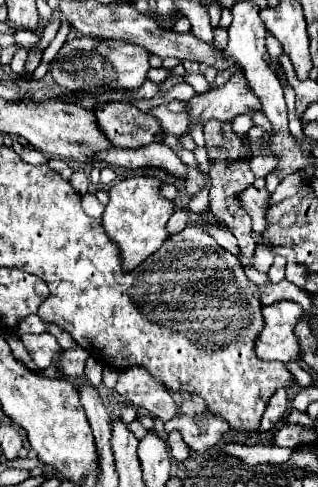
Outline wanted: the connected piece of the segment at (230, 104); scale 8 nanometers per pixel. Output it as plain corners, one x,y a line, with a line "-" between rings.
239,70
235,72
229,82
223,86
211,88
205,94
195,94
191,100
191,124
195,118
203,118
203,122
217,118
217,120
233,120
235,116
259,112
261,102
253,94
245,74

